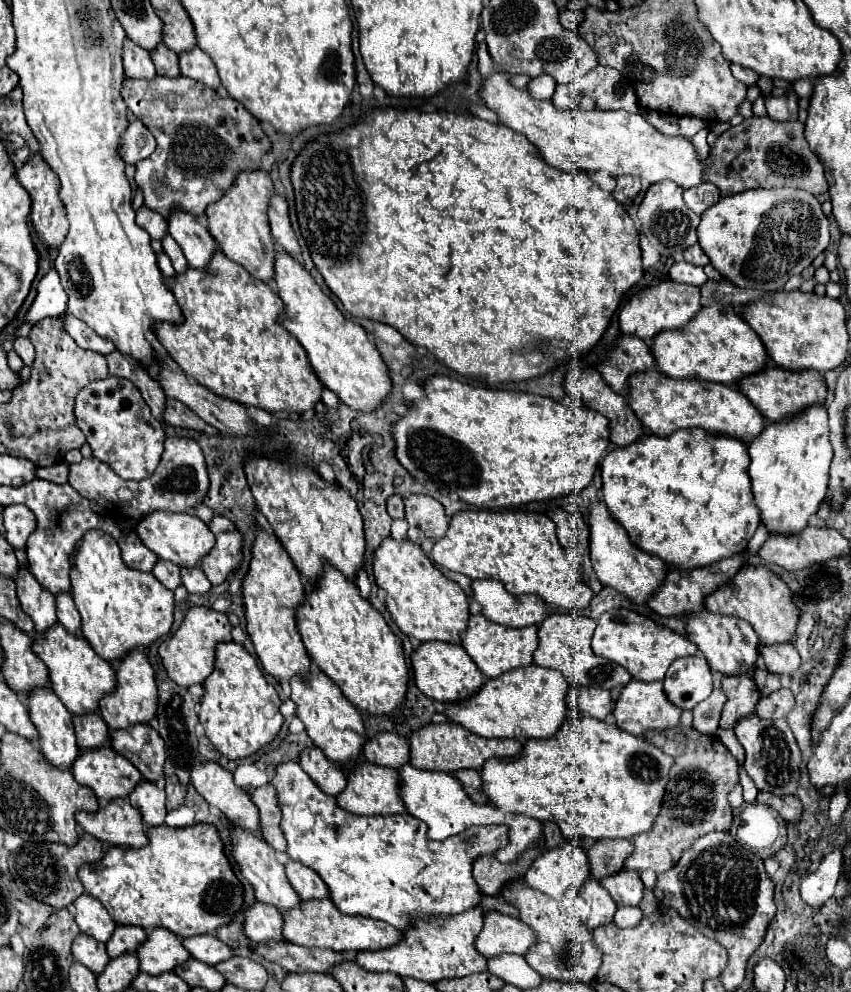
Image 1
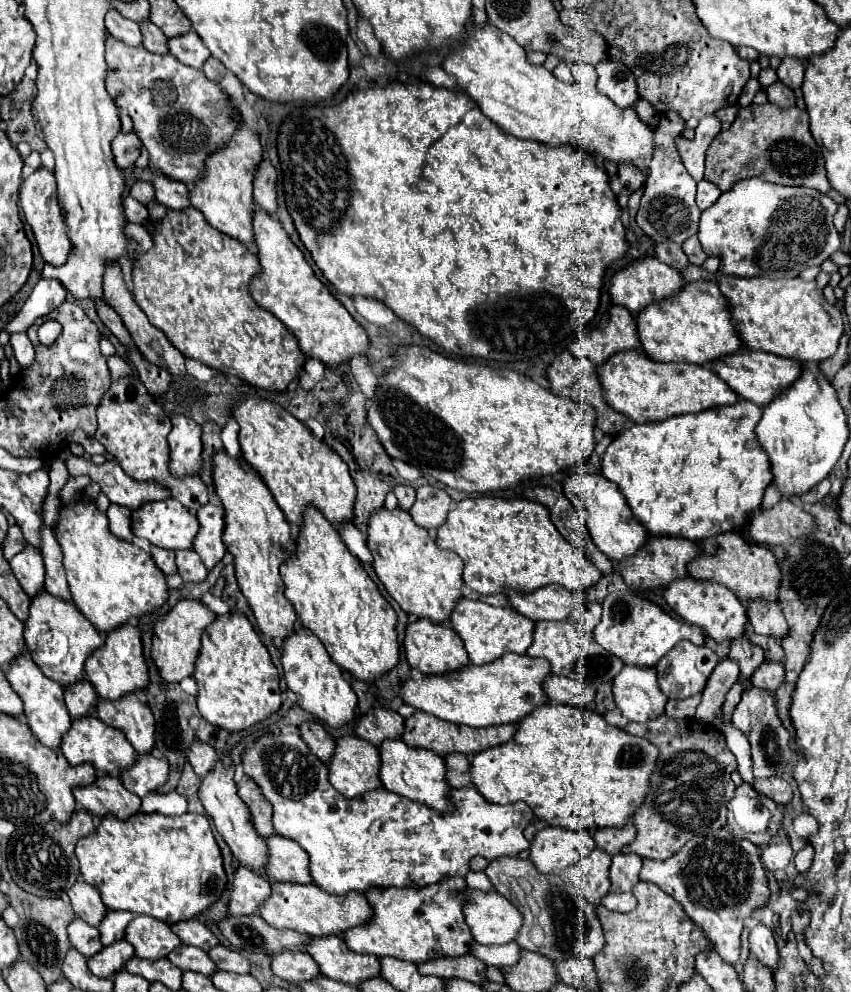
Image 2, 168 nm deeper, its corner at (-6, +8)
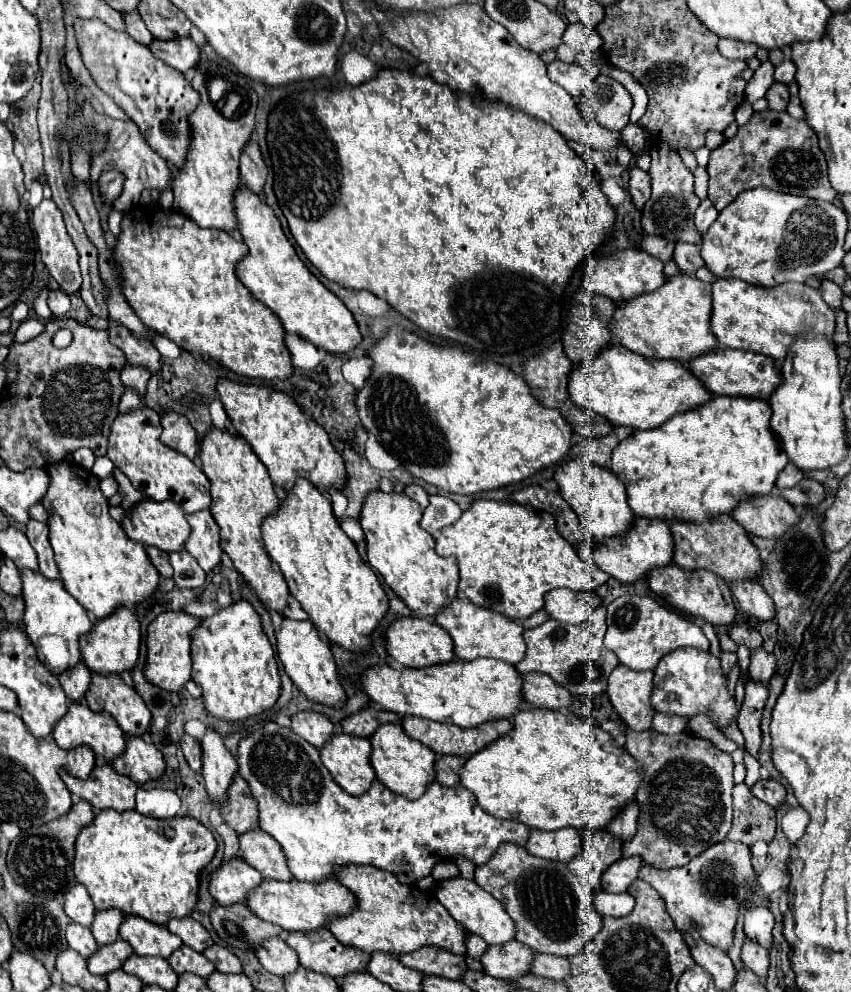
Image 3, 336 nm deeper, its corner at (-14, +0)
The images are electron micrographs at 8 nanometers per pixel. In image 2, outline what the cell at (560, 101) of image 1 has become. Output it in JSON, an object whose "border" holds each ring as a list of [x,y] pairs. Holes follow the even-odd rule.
{"border":[[[560,62],[552,74],[554,74],[554,78],[558,78],[560,82],[576,82],[576,80],[574,80],[574,74],[572,74],[572,70],[570,70],[570,64],[566,64],[566,62]]]}

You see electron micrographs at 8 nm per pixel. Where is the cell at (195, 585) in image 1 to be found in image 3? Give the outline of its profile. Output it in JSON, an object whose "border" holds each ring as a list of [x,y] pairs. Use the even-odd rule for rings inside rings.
{"border":[[[186,550],[172,552],[170,564],[174,568],[172,580],[178,588],[200,588],[200,586],[204,586],[206,572],[196,564],[196,560]]]}

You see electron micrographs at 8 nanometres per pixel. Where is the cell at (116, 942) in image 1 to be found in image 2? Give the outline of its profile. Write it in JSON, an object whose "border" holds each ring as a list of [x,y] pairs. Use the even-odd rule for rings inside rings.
{"border":[[[108,910],[106,918],[102,920],[100,924],[100,934],[102,934],[102,944],[108,946],[108,944],[114,944],[116,940],[122,940],[124,938],[124,928],[132,922],[134,914],[132,912],[112,912]]]}

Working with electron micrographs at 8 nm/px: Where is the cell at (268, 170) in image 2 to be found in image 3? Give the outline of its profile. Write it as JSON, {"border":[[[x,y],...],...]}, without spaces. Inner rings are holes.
{"border":[[[250,140],[240,154],[240,182],[262,196],[262,186],[266,182],[266,164],[254,140]]]}

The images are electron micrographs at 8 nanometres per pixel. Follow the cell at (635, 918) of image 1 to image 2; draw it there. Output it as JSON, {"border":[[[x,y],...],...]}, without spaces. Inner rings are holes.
{"border":[[[610,892],[608,896],[604,896],[604,902],[602,906],[606,906],[608,910],[614,910],[614,912],[630,912],[632,908],[636,908],[636,898],[634,894],[630,892]]]}

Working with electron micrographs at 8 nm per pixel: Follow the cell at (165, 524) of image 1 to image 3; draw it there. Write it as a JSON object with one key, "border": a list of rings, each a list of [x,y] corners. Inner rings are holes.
{"border":[[[140,500],[132,504],[132,508],[124,510],[122,518],[122,530],[128,538],[144,544],[144,546],[156,546],[164,552],[178,552],[184,548],[184,542],[188,538],[188,522],[182,512],[182,508],[174,502],[156,502],[156,500]]]}

